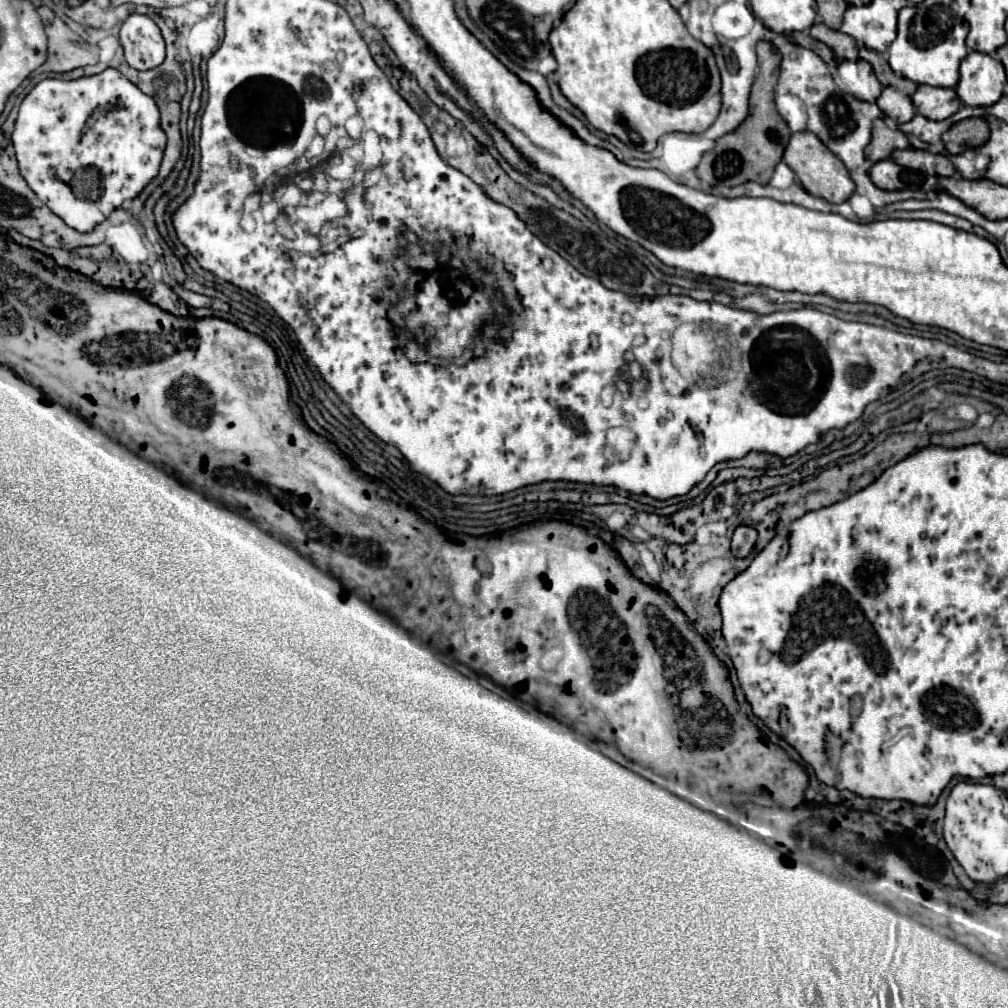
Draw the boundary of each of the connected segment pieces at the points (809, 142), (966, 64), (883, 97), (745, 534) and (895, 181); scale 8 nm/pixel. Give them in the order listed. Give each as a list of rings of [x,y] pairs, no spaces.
[[[799,131],[791,135],[791,141],[783,153],[783,161],[795,171],[795,175],[799,177],[801,185],[817,197],[827,199],[829,203],[843,203],[847,201],[853,191],[855,191],[855,183],[847,173],[847,167],[823,145],[823,141],[811,133],[811,131]]]
[[[971,51],[961,61],[961,79],[955,87],[963,105],[989,107],[1001,99],[1005,87],[1003,63],[991,55]]]
[[[885,87],[877,99],[877,105],[883,111],[883,115],[891,117],[897,125],[907,123],[915,115],[915,107],[913,107],[911,97],[903,95],[895,87]]]
[[[739,525],[731,539],[731,551],[735,557],[747,557],[757,541],[757,531],[747,525]]]
[[[885,159],[885,161],[877,161],[873,167],[871,167],[871,179],[873,183],[879,187],[879,189],[889,189],[889,191],[895,191],[895,189],[905,189],[905,181],[903,181],[903,167],[895,165],[895,161],[891,159]]]

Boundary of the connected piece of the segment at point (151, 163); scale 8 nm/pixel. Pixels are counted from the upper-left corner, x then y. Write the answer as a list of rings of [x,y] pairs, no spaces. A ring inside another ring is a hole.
[[[117,69],[75,81],[43,79],[23,99],[13,131],[23,179],[55,215],[81,233],[141,193],[159,173],[165,141],[155,101]],[[87,173],[95,177],[95,185],[87,181]],[[91,187],[99,187],[99,197],[91,197]]]

